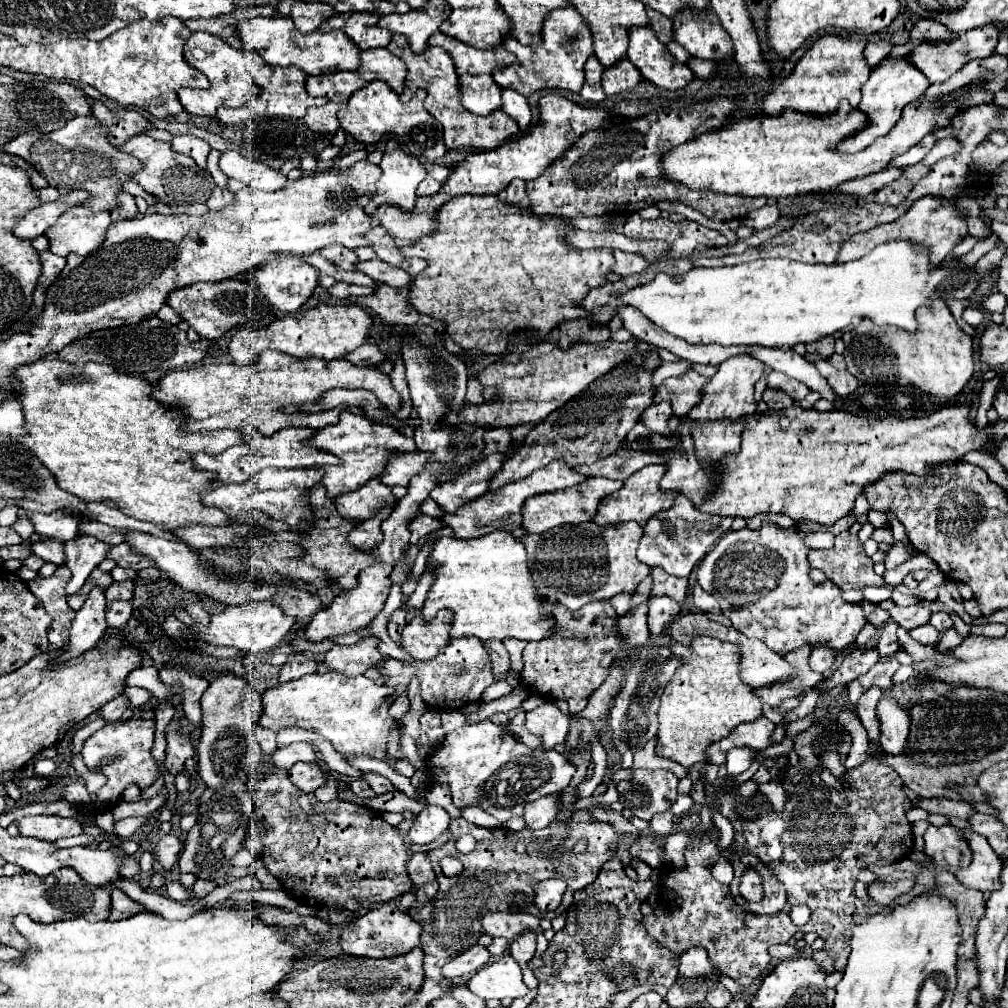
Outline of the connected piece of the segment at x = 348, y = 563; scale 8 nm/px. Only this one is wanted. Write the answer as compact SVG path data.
M318 484L312 490L312 512L316 512L316 524L312 530L308 530L308 538L300 540L298 544L304 548L302 560L308 564L314 564L330 574L330 580L340 586L340 590L352 590L358 586L358 574L362 568L368 566L372 554L364 552L360 548L354 548L348 542L348 534L360 524L358 518L342 518L334 506L334 500L328 496L324 484Z

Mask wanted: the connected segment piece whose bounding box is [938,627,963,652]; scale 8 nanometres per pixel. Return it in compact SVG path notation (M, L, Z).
M954 627L949 628L948 631L951 631L951 633L944 633L940 644L938 645L940 652L946 652L950 649L953 649L963 641L963 638L956 632Z

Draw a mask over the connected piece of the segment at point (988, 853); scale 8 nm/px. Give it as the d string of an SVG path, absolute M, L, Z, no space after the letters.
M966 830L964 838L968 840L970 848L974 850L974 860L968 868L960 868L956 878L972 890L980 892L994 892L1000 888L1000 868L1002 860L992 852L992 846L984 836L976 836L976 832Z

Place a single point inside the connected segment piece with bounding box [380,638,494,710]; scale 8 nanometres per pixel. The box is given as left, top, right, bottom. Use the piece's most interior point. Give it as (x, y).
(462, 671)

